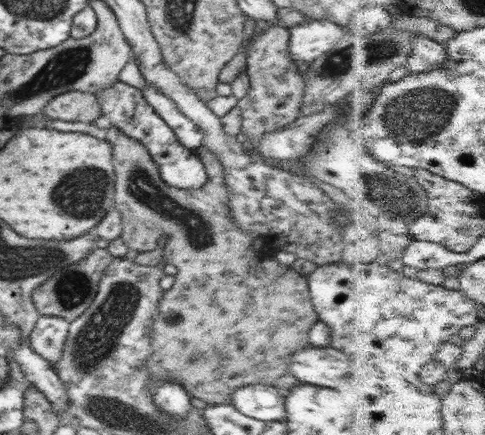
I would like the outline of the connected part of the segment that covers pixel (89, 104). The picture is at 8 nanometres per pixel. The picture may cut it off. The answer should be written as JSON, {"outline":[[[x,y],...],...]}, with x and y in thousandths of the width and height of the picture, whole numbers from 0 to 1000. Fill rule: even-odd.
{"outline":[[[161,207],[113,218],[87,251],[87,264],[128,278],[194,283],[208,262],[208,246],[194,214]]]}

